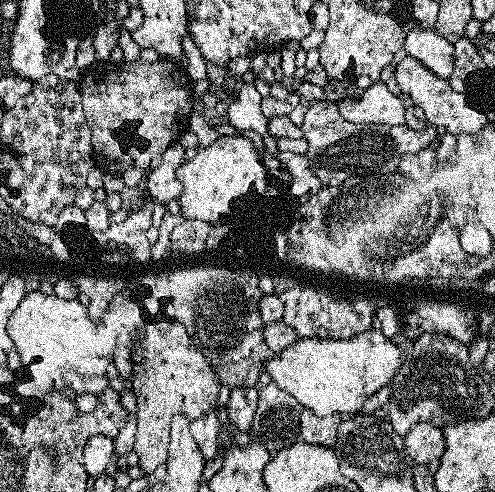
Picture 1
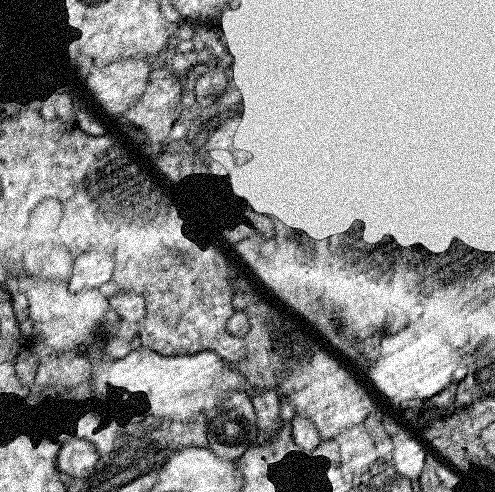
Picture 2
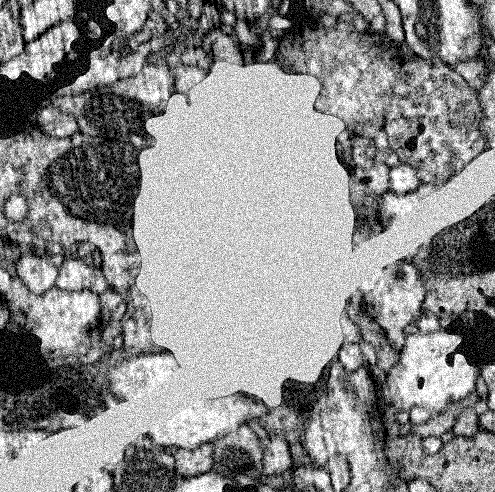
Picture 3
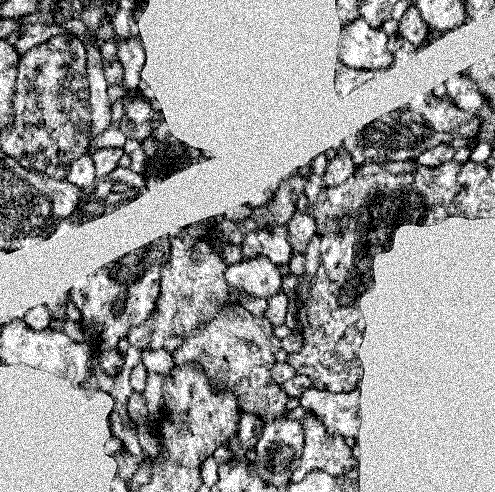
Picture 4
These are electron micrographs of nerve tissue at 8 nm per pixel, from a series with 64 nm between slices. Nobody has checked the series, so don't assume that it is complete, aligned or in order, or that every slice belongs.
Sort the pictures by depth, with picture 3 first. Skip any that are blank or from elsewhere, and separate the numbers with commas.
3, 1, 2, 4

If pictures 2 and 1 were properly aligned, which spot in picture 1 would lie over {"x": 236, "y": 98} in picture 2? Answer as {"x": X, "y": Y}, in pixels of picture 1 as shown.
{"x": 246, "y": 120}

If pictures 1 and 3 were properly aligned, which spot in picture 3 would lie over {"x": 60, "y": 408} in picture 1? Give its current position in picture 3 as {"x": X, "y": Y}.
{"x": 457, "y": 450}

